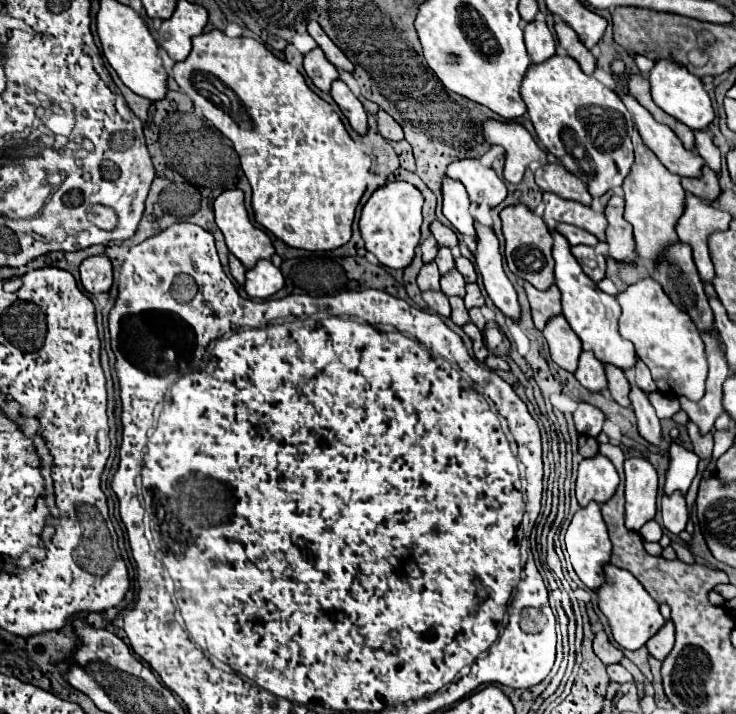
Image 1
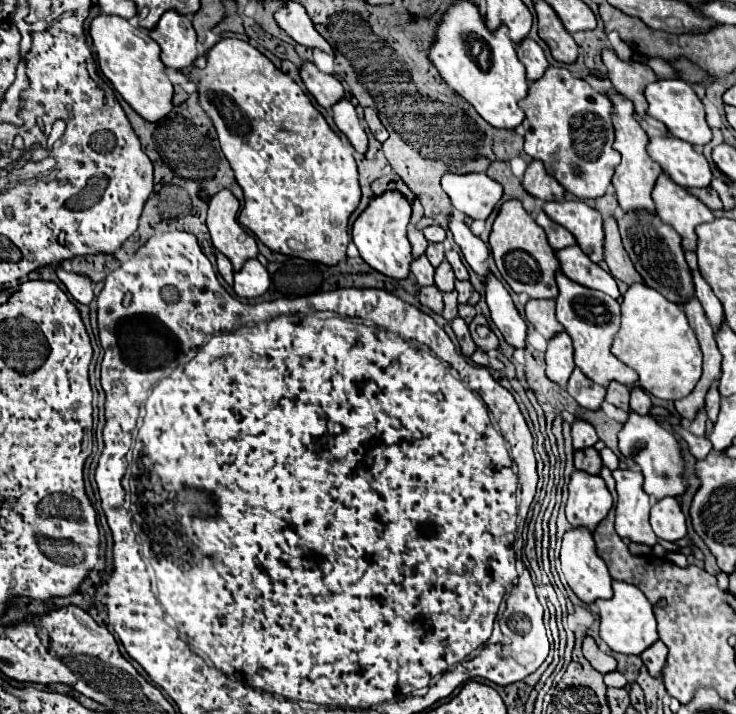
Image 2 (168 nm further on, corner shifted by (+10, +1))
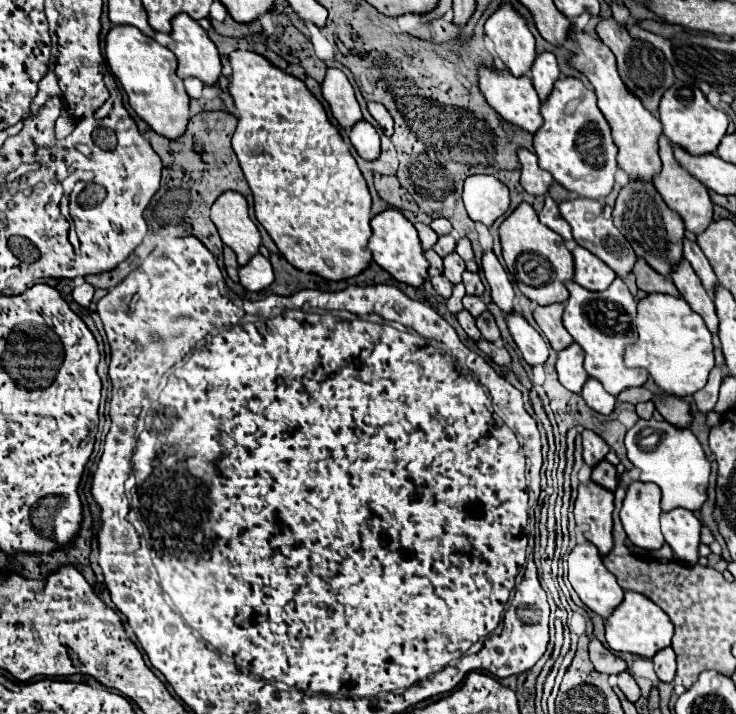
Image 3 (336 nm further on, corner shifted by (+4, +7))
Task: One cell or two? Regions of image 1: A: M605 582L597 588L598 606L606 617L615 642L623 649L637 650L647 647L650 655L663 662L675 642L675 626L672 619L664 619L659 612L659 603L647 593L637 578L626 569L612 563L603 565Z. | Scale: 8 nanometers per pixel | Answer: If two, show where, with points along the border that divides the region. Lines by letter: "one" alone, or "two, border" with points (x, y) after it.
A: two, border (666, 620), (646, 641), (644, 646)

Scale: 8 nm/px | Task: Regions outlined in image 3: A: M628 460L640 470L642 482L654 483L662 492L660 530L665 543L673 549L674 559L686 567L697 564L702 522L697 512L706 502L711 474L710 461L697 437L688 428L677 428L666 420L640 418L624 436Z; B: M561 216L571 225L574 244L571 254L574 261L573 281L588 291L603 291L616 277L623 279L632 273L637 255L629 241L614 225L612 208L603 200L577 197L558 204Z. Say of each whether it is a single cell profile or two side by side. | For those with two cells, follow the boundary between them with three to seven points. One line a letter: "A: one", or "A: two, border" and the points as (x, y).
A: two, border (662, 511), (673, 507), (682, 507), (696, 512)
B: two, border (574, 244), (581, 245), (598, 256), (616, 276)

